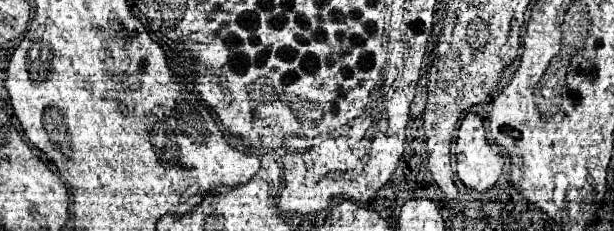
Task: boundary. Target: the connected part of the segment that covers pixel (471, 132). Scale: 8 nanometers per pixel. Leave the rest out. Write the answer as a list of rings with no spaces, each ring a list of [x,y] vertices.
[[[470,112],[460,124],[456,142],[456,172],[462,184],[476,192],[492,188],[504,168],[504,158],[494,154],[478,114]]]

